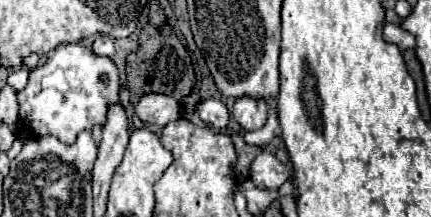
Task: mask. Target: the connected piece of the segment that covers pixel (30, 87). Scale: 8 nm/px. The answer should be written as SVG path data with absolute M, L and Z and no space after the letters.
M63 44L47 56L47 62L29 72L27 86L17 94L19 116L37 136L51 134L65 144L73 144L81 130L105 124L107 106L119 102L119 84L119 72L111 58L97 56L79 44Z

